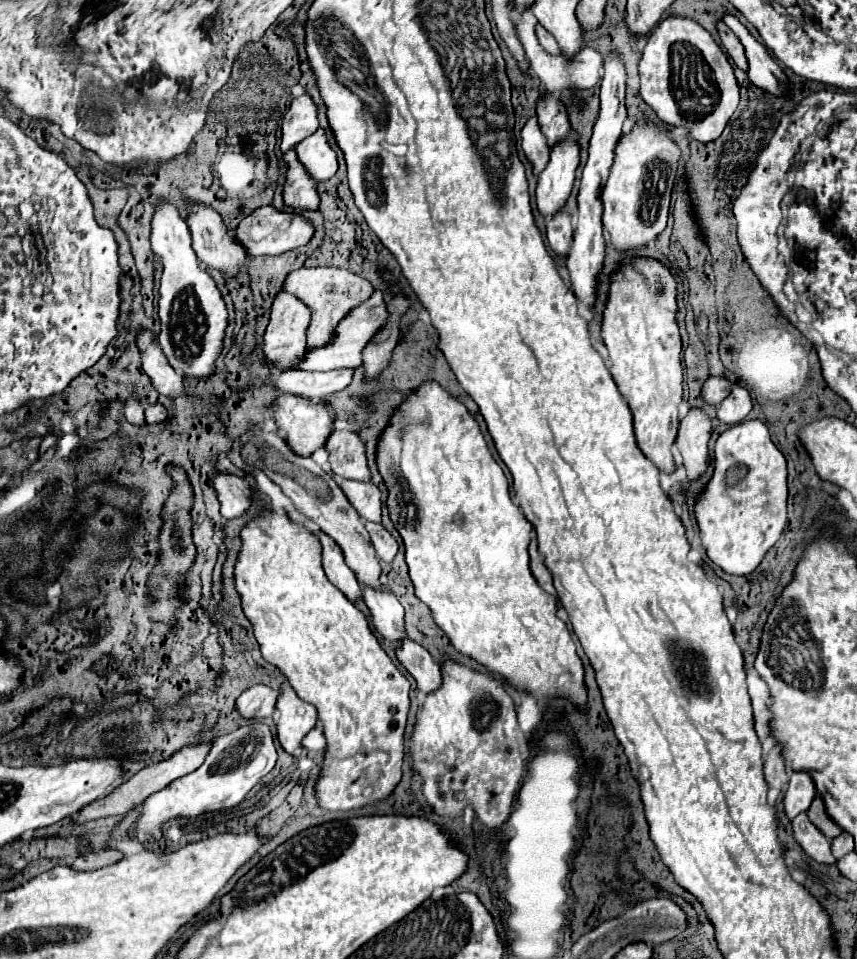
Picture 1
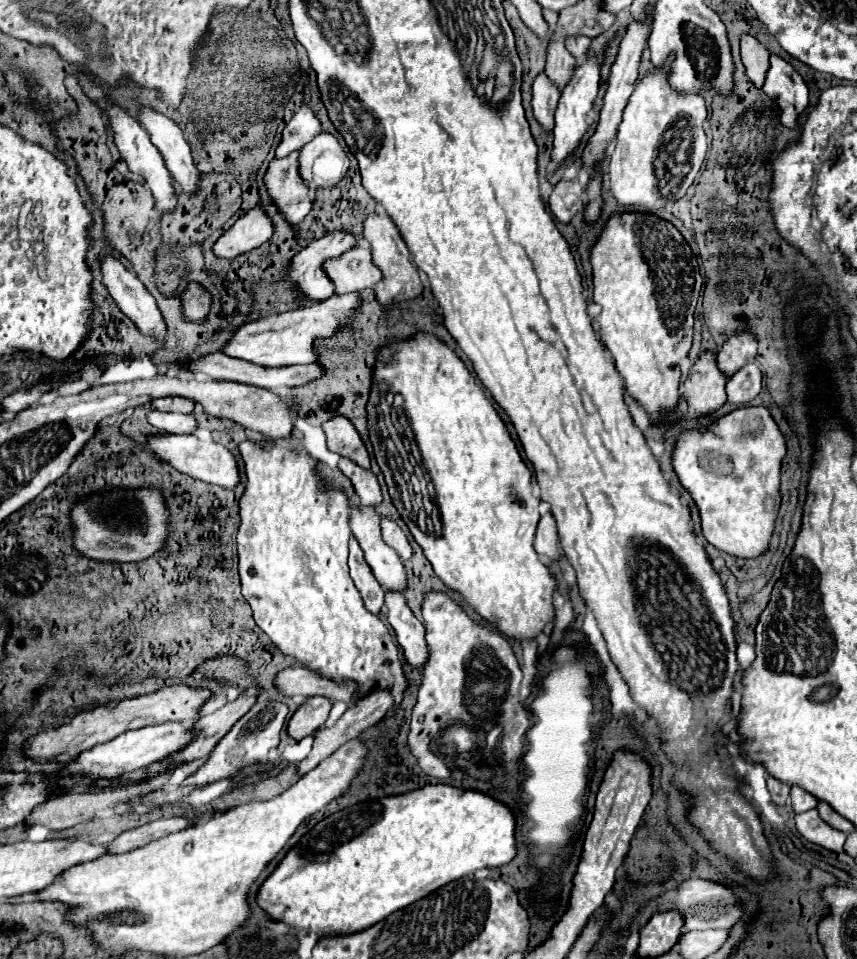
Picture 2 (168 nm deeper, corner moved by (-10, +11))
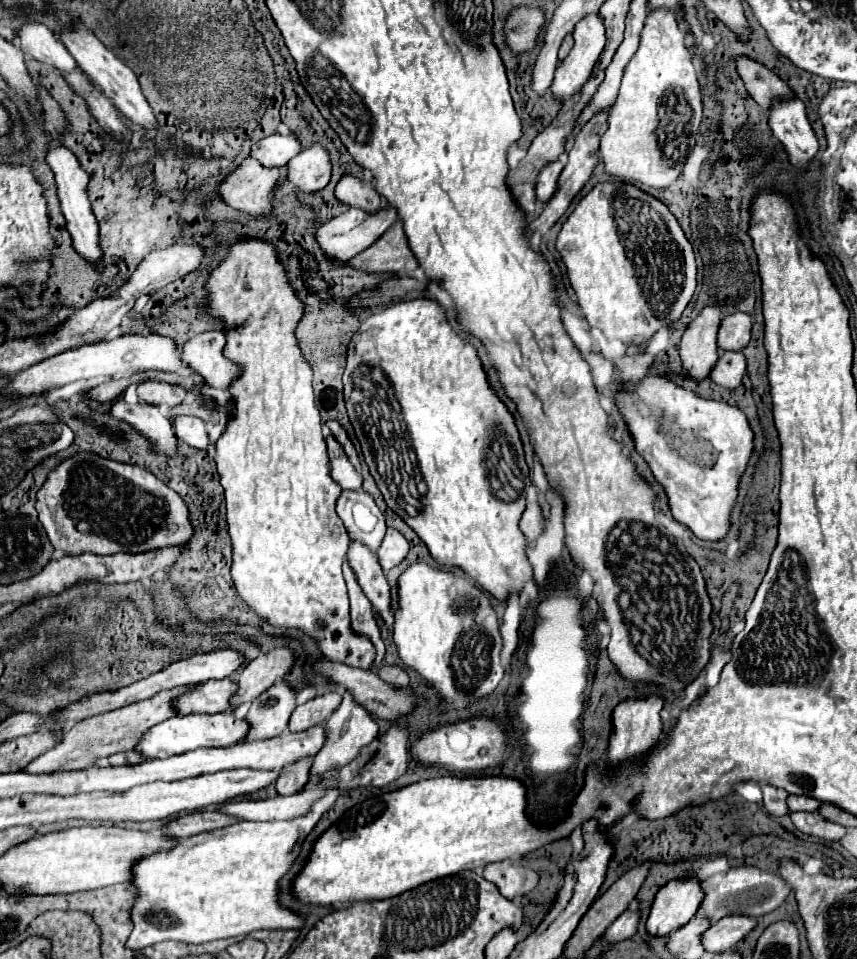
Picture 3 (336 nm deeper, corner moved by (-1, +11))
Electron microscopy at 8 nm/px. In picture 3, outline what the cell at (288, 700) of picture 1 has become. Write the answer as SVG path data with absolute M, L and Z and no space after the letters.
M337 691L313 697L311 701L299 705L293 711L289 719L289 731L303 731L303 729L321 725L339 707L339 703L341 703L341 695Z

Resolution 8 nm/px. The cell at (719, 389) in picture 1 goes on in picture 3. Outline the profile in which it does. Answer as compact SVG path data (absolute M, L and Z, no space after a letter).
M733 313L721 319L717 347L721 351L743 351L751 339L751 317L747 313Z

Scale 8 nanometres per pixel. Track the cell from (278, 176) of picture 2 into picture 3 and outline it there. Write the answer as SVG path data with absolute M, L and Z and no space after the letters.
M253 157L245 159L219 187L219 193L233 209L251 217L271 217L273 189L279 183L279 169L267 169Z

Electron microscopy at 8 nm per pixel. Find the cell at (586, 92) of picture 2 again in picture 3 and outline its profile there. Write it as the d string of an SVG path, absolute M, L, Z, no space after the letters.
M599 13L583 17L575 27L573 37L575 45L555 69L555 77L551 83L553 97L559 103L581 93L605 47L605 27Z

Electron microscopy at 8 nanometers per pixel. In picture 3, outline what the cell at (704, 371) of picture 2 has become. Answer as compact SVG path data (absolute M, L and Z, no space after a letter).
M707 305L685 329L679 355L685 369L685 377L701 383L711 375L715 361L719 359L719 349L715 345L717 329L721 323L721 311L715 305Z

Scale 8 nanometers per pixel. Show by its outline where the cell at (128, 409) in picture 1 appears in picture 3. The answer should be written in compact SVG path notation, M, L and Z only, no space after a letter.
M175 415L171 419L173 423L173 433L177 439L189 443L191 447L197 449L207 449L209 447L209 437L205 433L203 421L197 417L187 417L187 415Z

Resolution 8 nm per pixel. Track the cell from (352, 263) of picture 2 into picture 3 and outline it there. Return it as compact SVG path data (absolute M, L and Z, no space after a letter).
M397 221L393 229L387 229L375 245L371 245L367 251L357 253L351 257L347 267L363 273L397 273L397 275L409 275L417 269L417 259L413 257L407 239L403 235L403 225Z

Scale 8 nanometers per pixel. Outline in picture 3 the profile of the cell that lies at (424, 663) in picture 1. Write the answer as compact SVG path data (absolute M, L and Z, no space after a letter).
M351 543L347 551L347 559L357 575L357 581L363 593L379 611L381 619L385 621L389 629L389 635L393 635L395 615L393 615L393 605L391 605L391 587L387 583L387 577L383 575L383 569L379 569L377 555L373 555L367 547L359 543Z

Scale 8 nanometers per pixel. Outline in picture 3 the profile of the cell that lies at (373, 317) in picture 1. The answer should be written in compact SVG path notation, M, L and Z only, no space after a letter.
M207 331L189 339L183 349L183 361L203 377L205 385L215 389L227 389L241 369L229 357L223 355L227 335L223 331Z

